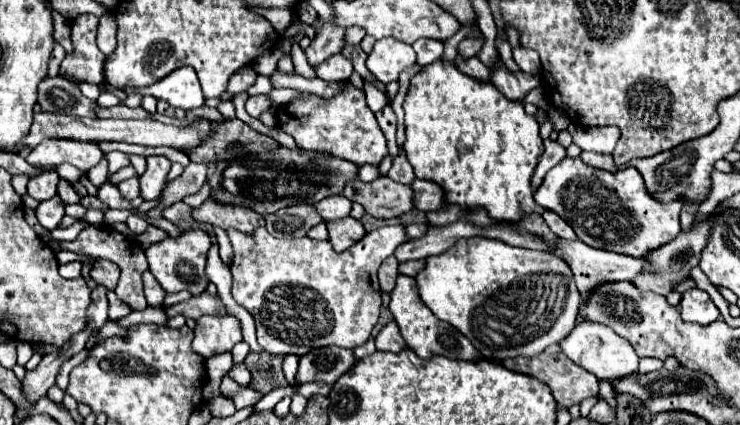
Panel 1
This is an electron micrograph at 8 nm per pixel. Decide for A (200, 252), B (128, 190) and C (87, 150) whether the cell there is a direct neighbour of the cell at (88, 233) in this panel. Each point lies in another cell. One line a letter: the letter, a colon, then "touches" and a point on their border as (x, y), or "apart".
A: touches (145, 259)
B: apart
C: apart

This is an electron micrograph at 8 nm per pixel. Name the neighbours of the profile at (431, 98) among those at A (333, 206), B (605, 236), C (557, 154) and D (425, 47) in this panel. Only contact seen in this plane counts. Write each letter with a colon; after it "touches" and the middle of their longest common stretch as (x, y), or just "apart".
A: apart
B: touches (537, 202)
C: touches (536, 166)
D: touches (432, 62)

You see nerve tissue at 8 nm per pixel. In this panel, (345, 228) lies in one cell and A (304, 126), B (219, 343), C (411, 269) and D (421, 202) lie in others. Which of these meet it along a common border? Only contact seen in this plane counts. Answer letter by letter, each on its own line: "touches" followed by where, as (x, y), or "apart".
A: apart
B: apart
C: apart
D: apart

